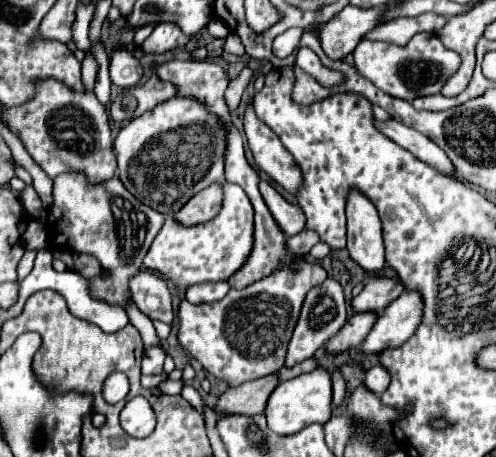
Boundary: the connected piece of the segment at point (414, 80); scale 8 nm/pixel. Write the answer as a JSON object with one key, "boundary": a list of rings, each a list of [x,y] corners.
{"boundary":[[[419,33],[405,47],[397,47],[397,45],[385,43],[385,41],[363,39],[357,45],[357,49],[353,51],[353,57],[355,57],[355,69],[365,79],[369,79],[381,91],[385,91],[393,97],[405,99],[405,101],[441,93],[441,87],[461,67],[461,57],[455,51],[445,49],[443,43],[433,33]]]}

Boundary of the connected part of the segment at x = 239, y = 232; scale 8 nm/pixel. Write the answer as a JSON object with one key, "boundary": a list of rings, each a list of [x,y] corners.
{"boundary":[[[225,181],[225,203],[221,207],[221,213],[203,225],[199,223],[199,225],[191,225],[191,227],[183,227],[172,216],[169,216],[159,231],[159,235],[153,239],[149,251],[143,259],[143,265],[147,269],[159,271],[163,277],[169,277],[179,289],[185,291],[187,287],[201,283],[201,281],[227,281],[229,275],[233,275],[233,271],[237,271],[237,267],[241,267],[241,263],[245,263],[245,255],[249,255],[251,243],[253,243],[251,201],[247,199],[245,191],[241,191],[241,187]]]}

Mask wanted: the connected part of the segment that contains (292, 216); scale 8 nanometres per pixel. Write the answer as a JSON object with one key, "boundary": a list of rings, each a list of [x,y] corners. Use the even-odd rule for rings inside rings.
{"boundary":[[[267,181],[259,183],[259,191],[261,191],[261,197],[267,203],[271,215],[275,217],[277,225],[281,227],[281,231],[287,237],[297,235],[305,229],[305,213],[301,211],[301,207],[287,203]]]}

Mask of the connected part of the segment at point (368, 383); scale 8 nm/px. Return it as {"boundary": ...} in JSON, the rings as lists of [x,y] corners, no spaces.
{"boundary":[[[375,365],[371,367],[367,373],[365,373],[365,379],[363,379],[363,387],[375,395],[381,395],[387,385],[389,385],[389,373],[381,367],[381,365]]]}

